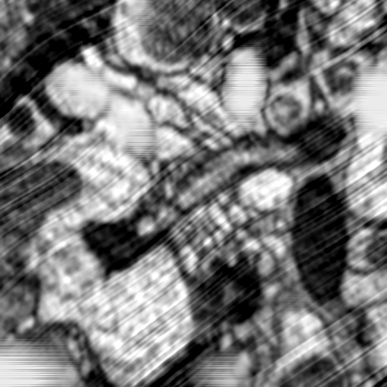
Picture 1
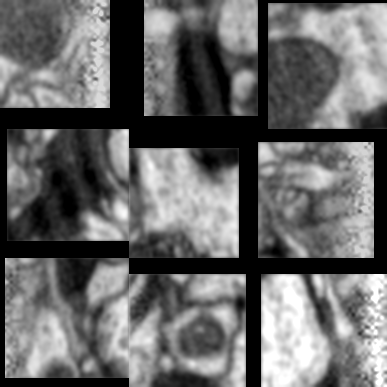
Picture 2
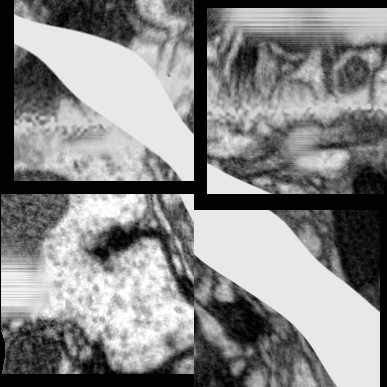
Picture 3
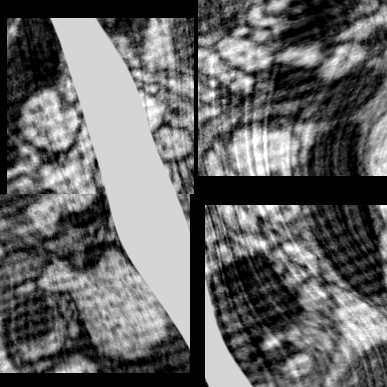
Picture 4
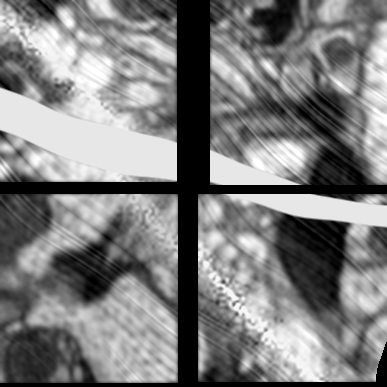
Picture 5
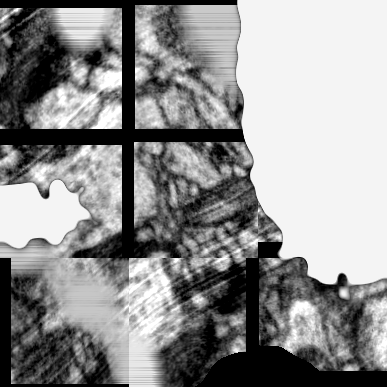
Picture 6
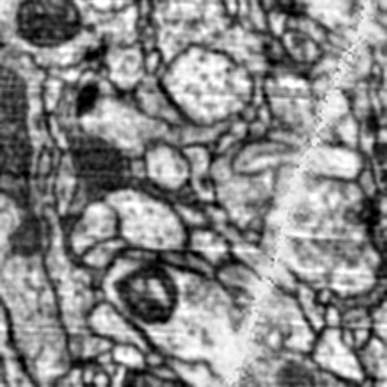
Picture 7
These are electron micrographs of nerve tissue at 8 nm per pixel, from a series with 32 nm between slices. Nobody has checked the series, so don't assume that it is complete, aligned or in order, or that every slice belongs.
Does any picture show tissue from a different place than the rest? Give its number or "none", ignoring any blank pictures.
7

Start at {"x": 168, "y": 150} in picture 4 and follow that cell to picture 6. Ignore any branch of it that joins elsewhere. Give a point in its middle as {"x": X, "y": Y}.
{"x": 184, "y": 160}

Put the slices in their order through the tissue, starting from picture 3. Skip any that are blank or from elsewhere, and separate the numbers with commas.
3, 2, 6, 1, 5, 4

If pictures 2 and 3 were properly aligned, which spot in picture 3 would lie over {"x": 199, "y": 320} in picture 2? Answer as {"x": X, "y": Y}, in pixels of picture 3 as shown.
{"x": 351, "y": 61}

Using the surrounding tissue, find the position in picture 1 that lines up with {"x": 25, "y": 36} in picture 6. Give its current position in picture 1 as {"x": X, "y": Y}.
{"x": 46, "y": 16}

